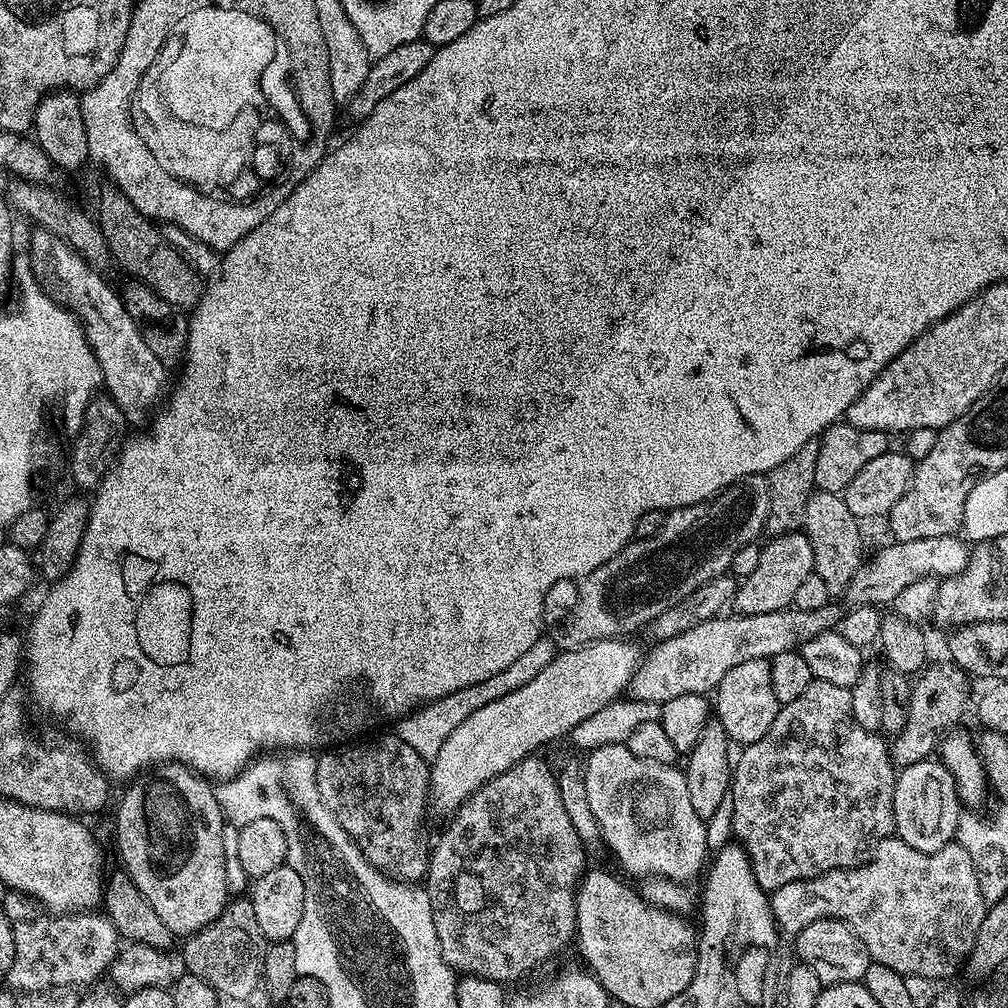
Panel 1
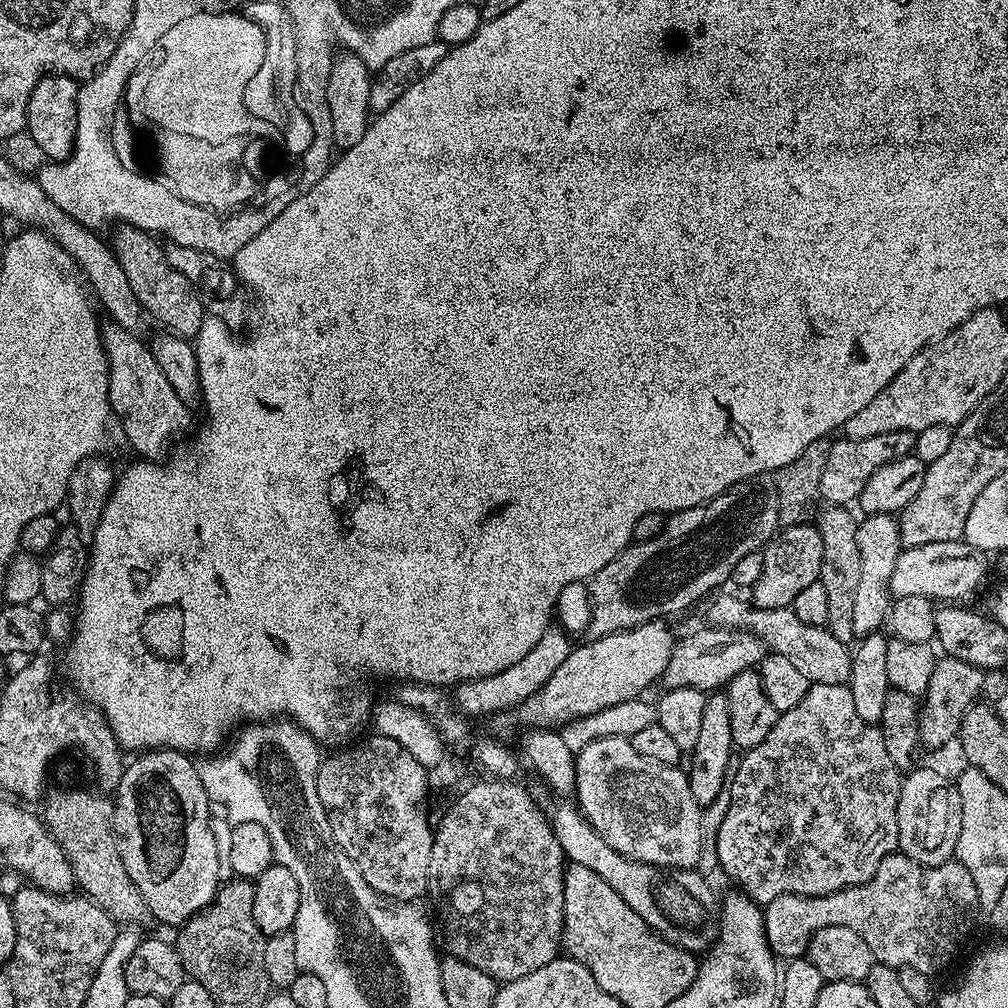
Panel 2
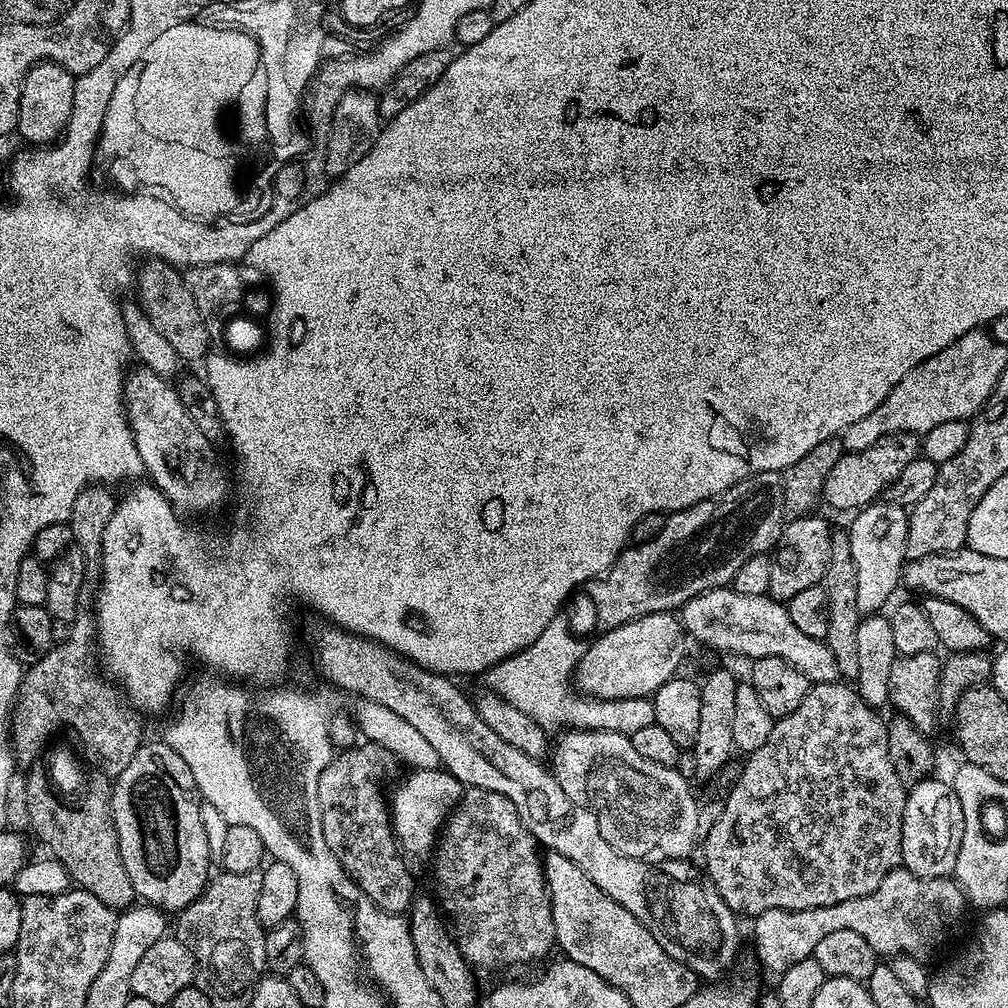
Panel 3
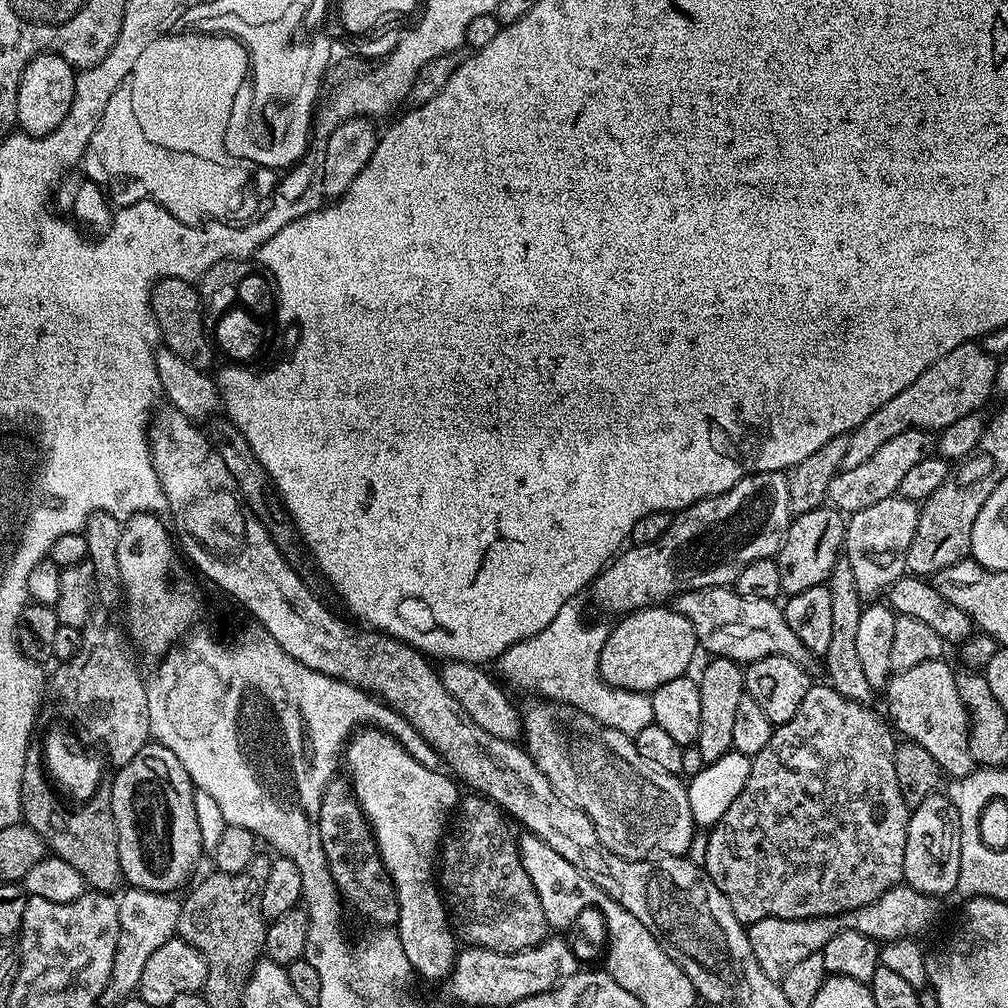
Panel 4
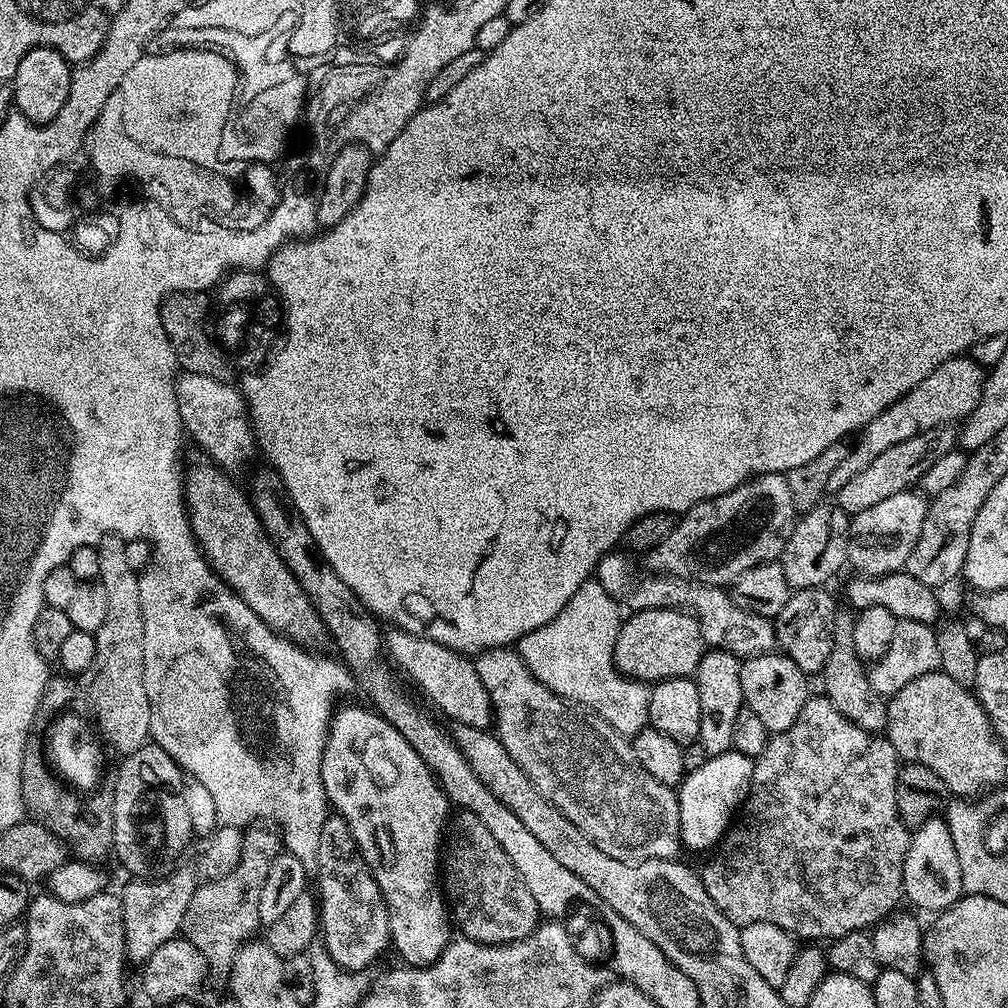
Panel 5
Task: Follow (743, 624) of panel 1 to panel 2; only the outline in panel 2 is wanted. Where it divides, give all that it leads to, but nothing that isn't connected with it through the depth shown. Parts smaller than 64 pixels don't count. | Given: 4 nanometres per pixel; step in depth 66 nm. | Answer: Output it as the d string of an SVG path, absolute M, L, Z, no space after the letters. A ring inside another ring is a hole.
M703 626L689 634L685 640L675 641L670 662L662 677L665 689L699 688L701 690L720 690L739 672L755 669L766 655L766 645L754 633L735 628L714 628Z

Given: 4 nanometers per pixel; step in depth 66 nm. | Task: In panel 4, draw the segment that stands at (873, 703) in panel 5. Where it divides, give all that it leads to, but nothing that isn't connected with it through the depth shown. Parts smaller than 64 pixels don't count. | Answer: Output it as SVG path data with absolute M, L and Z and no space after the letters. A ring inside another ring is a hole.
M842 558L835 566L834 570L828 575L826 581L830 590L830 599L832 607L832 637L830 638L830 647L822 657L824 672L827 683L832 685L838 694L850 698L859 704L871 705L873 703L874 689L870 682L866 682L866 674L862 670L862 662L858 658L858 650L855 644L855 636L858 634L858 618L862 618L862 610L865 605L856 589L854 582L854 570L846 558Z

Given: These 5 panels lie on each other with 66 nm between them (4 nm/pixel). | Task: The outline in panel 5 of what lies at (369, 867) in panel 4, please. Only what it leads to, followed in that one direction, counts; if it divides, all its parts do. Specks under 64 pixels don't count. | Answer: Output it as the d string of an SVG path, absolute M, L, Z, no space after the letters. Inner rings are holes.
M330 814L322 826L322 838L318 838L318 854L314 865L314 884L317 884L318 907L320 909L320 932L324 949L334 958L340 968L348 972L363 972L371 969L371 964L390 948L390 918L382 890L372 876L368 864L362 858L352 837L350 826L346 826L339 814Z

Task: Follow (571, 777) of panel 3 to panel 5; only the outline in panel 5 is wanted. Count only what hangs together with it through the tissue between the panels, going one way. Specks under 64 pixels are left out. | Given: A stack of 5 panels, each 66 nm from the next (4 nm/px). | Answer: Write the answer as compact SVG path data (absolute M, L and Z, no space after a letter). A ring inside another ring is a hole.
M515 647L489 648L479 653L474 663L482 686L486 686L490 694L494 732L501 746L518 766L522 766L533 786L558 811L566 814L566 818L570 818L570 822L574 822L602 854L610 854L610 858L618 858L627 864L637 864L640 860L670 860L677 855L676 851L681 851L680 797L673 789L658 782L658 778L650 778L650 774L642 770L625 737L619 736L595 712L554 695L545 684L535 680Z

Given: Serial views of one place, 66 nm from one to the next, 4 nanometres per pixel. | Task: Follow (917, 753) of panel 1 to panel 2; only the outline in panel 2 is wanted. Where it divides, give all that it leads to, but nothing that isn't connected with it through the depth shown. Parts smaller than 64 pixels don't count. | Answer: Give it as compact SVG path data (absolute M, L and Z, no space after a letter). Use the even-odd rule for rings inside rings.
M941 655L934 666L934 674L930 674L928 691L919 705L920 742L926 749L940 748L957 739L962 726L962 718L972 704L977 703L980 691L984 688L985 669L974 666L970 662L962 662L962 658Z

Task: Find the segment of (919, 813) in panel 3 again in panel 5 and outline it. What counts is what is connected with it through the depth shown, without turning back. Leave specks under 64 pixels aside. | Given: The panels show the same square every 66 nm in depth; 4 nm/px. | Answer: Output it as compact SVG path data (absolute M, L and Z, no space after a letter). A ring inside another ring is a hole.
M931 818L911 833L908 842L908 853L904 863L904 896L916 908L924 912L939 914L951 908L952 903L965 895L962 886L962 866L958 866L958 853L954 850L954 842L950 838L947 819Z

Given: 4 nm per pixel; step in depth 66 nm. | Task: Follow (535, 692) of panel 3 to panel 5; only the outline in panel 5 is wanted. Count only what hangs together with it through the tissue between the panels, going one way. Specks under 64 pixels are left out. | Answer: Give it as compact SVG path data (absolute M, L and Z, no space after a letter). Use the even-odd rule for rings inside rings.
M590 578L574 590L574 598L546 626L530 630L514 647L534 679L545 684L554 695L595 712L619 736L631 738L649 727L650 688L645 681L624 676L616 668L614 646L622 623L620 612L621 605L602 590L596 579Z

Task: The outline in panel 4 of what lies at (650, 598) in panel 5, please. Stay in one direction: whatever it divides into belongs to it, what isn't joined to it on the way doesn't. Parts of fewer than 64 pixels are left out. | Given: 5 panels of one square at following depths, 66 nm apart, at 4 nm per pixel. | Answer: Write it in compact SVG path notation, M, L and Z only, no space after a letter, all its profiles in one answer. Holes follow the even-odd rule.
M731 587L703 588L681 592L675 597L674 607L682 618L694 626L696 643L713 657L724 656L741 666L753 664L758 658L788 656L801 662L809 659L810 653L798 642L790 626L786 626L781 605L770 600L742 598Z

